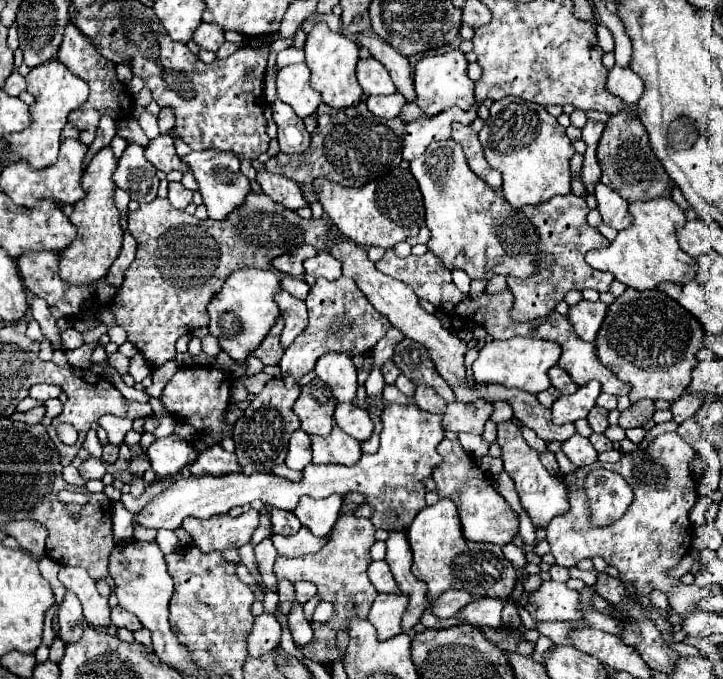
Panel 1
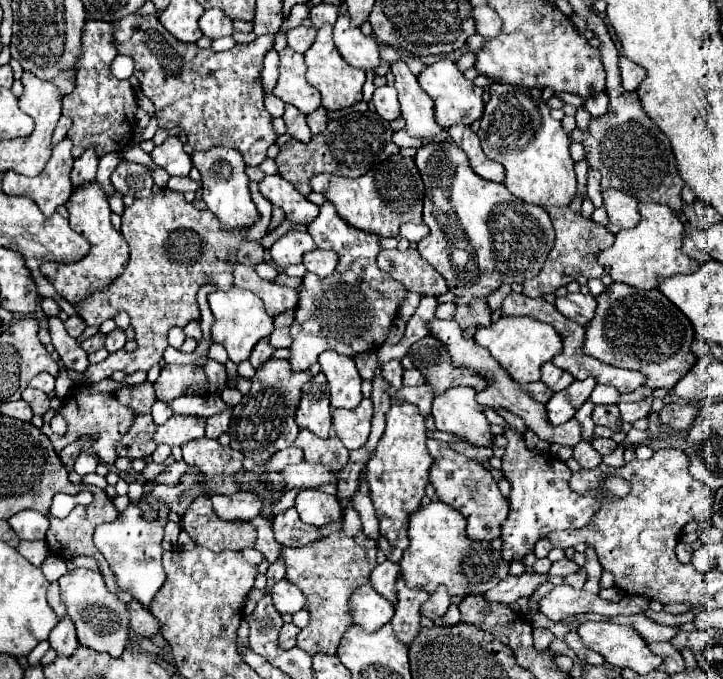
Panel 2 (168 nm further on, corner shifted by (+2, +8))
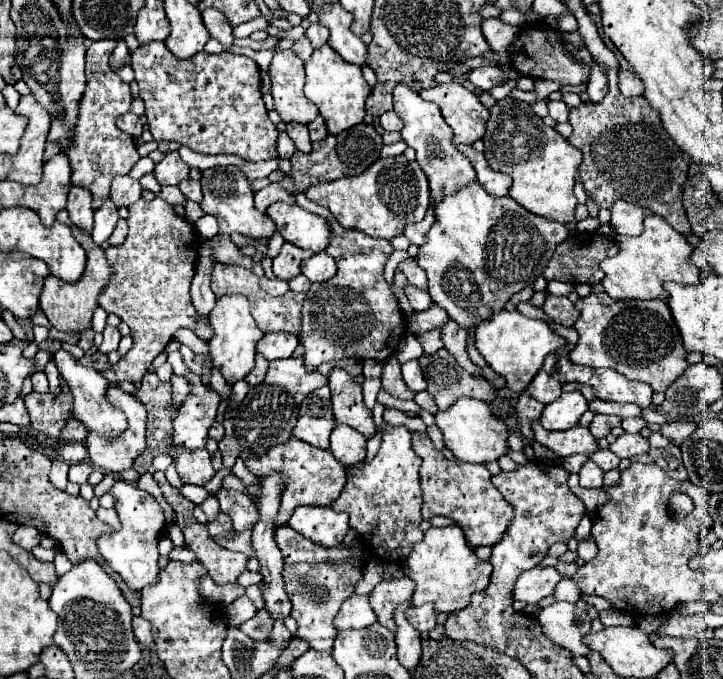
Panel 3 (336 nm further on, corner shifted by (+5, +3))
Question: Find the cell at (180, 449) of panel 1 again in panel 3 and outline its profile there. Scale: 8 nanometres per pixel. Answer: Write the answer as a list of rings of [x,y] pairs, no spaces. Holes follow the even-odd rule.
[[[180,351],[168,353],[168,363],[172,365],[174,373],[186,377],[190,383],[190,397],[186,397],[178,409],[178,415],[174,417],[174,443],[188,449],[204,449],[208,429],[212,427],[216,409],[220,405],[218,393],[202,385],[200,377],[186,367]]]

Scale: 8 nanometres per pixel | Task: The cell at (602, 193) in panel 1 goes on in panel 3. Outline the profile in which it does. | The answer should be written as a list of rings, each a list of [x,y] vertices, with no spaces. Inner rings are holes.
[[[616,201],[612,205],[612,227],[618,235],[640,235],[644,231],[644,217],[646,211],[640,205]]]

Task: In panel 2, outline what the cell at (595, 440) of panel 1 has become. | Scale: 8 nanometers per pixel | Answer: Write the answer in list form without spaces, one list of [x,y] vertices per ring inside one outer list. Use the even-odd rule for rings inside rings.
[[[593,438],[593,440],[591,440],[591,446],[593,446],[599,454],[609,454],[609,452],[615,450],[617,444],[615,444],[611,438]]]

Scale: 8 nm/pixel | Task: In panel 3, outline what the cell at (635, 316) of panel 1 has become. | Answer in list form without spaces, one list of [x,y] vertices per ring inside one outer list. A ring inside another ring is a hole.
[[[590,293],[588,297],[578,299],[574,307],[580,311],[580,317],[574,323],[580,339],[568,353],[572,363],[614,369],[626,379],[648,383],[654,391],[664,391],[678,379],[682,369],[688,367],[686,351],[666,301],[616,301],[606,293]]]

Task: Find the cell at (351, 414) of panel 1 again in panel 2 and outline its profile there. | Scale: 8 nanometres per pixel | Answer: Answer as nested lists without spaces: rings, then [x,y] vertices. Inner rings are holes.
[[[363,398],[355,410],[345,408],[333,410],[335,434],[349,450],[361,448],[367,442],[371,430],[371,416],[373,416],[373,404],[369,398]]]

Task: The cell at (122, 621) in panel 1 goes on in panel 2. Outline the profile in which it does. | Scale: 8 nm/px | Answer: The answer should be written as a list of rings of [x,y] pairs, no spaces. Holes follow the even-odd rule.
[[[137,600],[127,604],[127,612],[129,612],[129,630],[141,636],[153,636],[159,632],[159,622],[153,614],[149,614],[143,606],[139,606]]]

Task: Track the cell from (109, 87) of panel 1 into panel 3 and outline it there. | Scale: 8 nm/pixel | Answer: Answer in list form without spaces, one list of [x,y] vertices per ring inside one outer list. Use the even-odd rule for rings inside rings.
[[[114,39],[90,41],[86,51],[86,93],[80,101],[80,115],[76,125],[76,135],[72,147],[66,151],[72,165],[72,185],[84,187],[92,193],[92,209],[100,209],[108,199],[110,183],[116,175],[128,175],[128,171],[138,163],[140,155],[136,151],[134,139],[124,131],[118,131],[116,119],[130,111],[132,95],[128,83],[124,83],[116,73],[112,73],[108,59],[116,47]]]

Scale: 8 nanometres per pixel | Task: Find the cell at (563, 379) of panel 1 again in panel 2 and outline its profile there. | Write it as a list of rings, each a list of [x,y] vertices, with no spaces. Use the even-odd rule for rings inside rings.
[[[545,362],[545,364],[541,366],[541,380],[543,380],[553,392],[559,392],[559,390],[567,388],[575,378],[573,378],[569,372],[557,368],[553,362]]]

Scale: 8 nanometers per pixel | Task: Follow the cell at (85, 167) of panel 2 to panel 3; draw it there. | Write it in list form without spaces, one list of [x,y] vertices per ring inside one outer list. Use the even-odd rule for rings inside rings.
[[[72,187],[68,193],[68,205],[66,205],[72,225],[80,227],[88,233],[92,233],[94,223],[94,211],[90,207],[90,191],[84,191],[80,187]]]

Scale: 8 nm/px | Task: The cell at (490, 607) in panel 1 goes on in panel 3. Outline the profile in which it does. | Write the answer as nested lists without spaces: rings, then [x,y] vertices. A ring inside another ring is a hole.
[[[532,567],[516,579],[514,599],[524,603],[538,603],[540,599],[554,593],[554,587],[564,577],[554,567]]]

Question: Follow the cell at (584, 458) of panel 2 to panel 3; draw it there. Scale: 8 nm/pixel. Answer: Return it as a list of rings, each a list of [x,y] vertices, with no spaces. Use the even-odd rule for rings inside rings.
[[[588,459],[582,469],[580,469],[580,487],[602,487],[602,475],[604,471],[592,461]]]

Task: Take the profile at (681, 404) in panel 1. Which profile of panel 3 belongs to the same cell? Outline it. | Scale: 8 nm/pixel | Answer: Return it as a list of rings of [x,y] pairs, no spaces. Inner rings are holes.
[[[676,421],[676,423],[668,423],[662,427],[662,435],[668,437],[674,445],[682,445],[690,435],[692,431],[696,429],[696,423],[686,423],[686,421]]]

